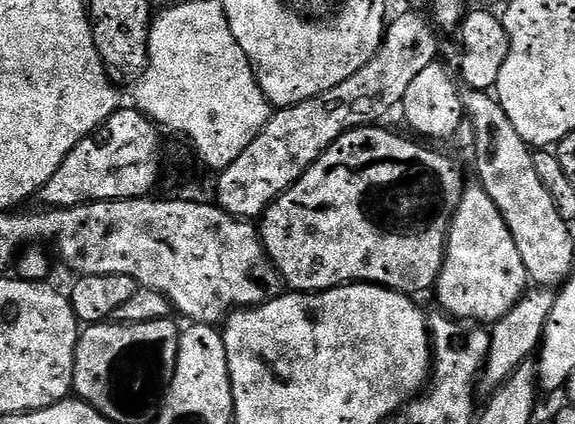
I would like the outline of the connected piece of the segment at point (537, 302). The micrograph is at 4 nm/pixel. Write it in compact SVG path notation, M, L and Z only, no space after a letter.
M532 288L523 298L506 312L498 321L491 323L488 339L490 348L484 358L484 369L478 379L481 391L495 392L517 370L525 365L537 353L544 326L550 316L550 308L554 308L555 293L548 288Z

